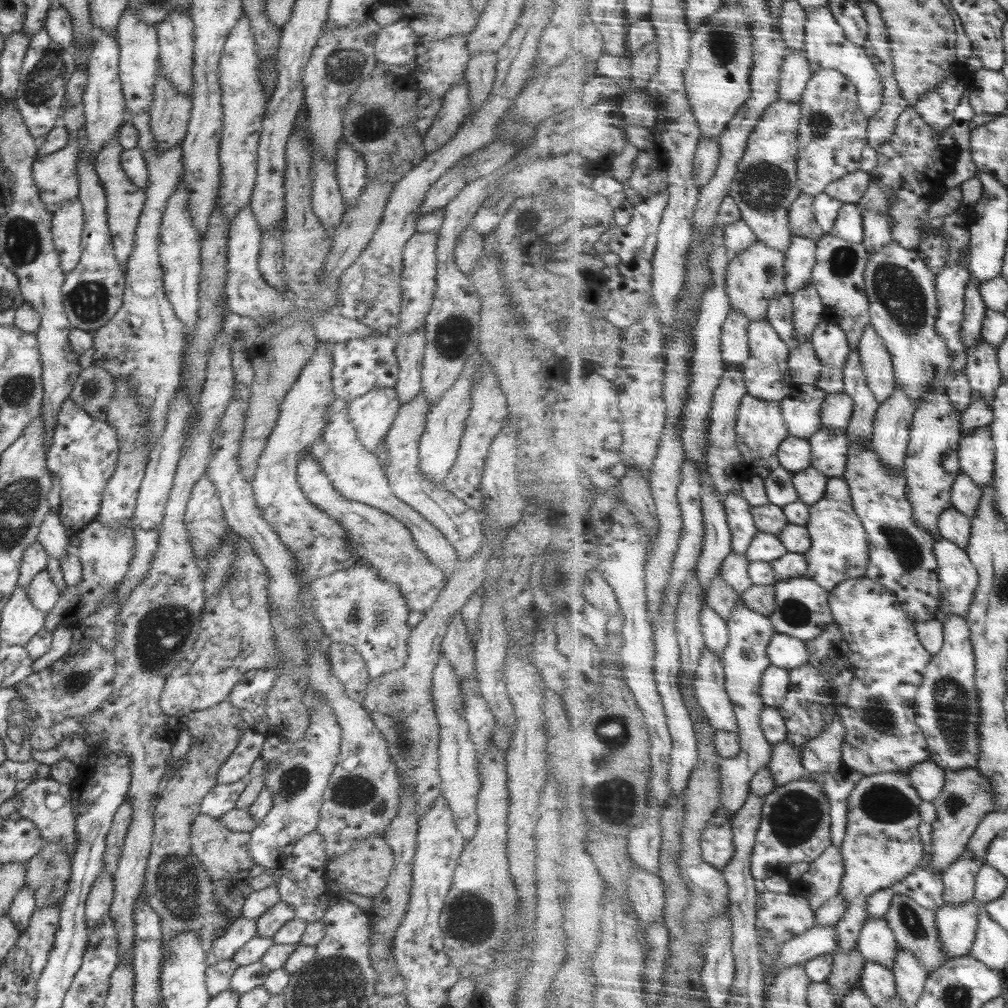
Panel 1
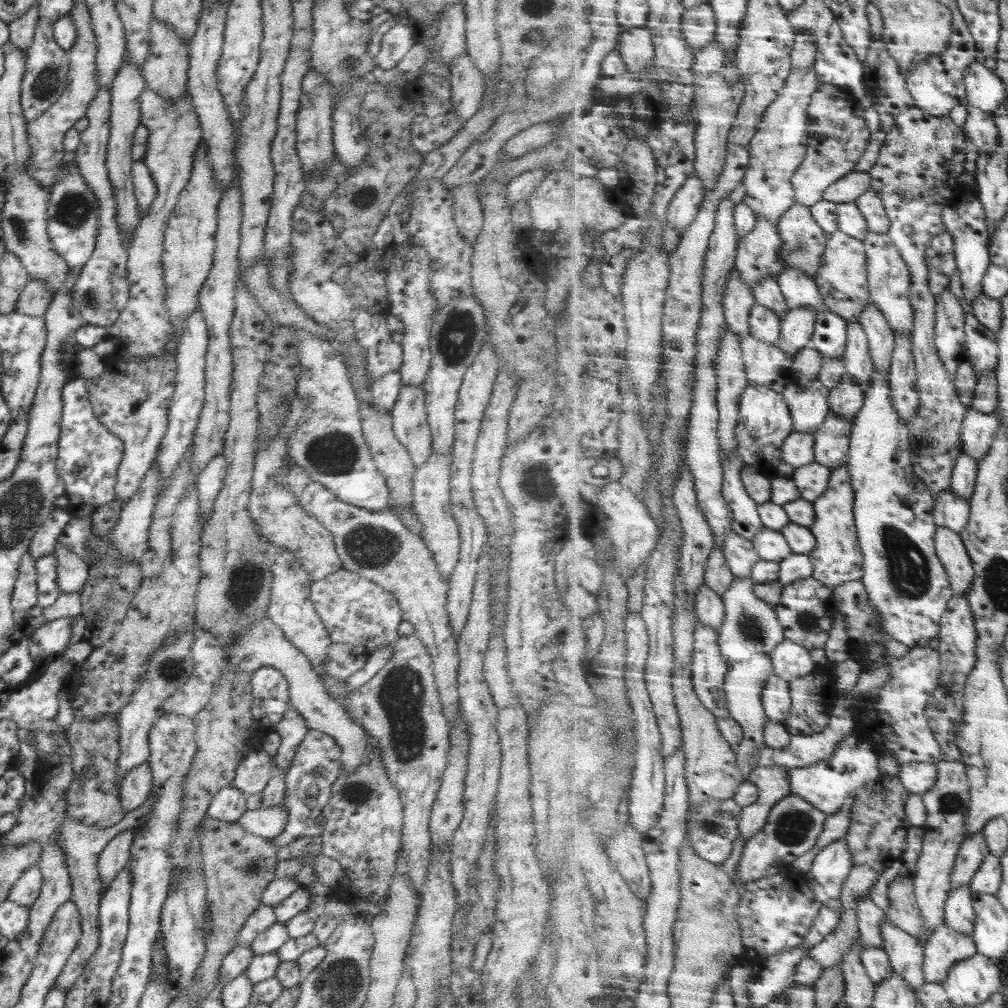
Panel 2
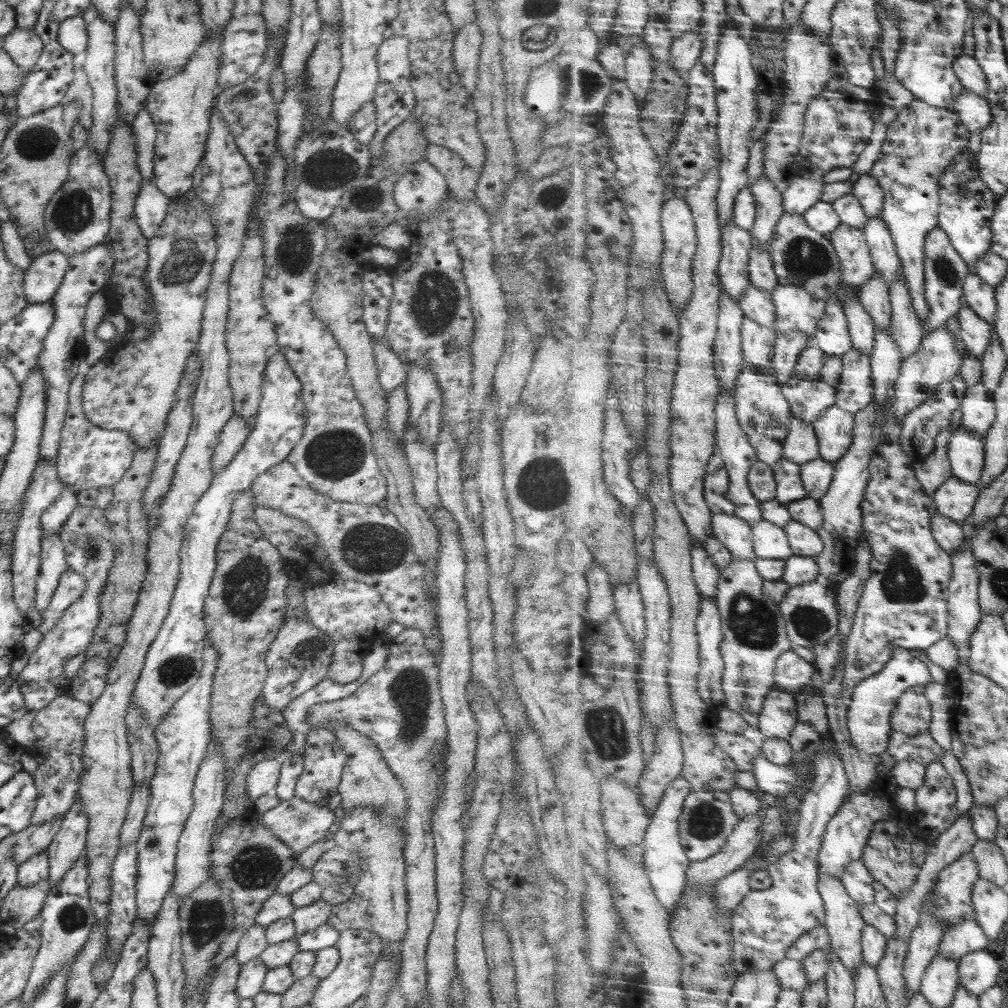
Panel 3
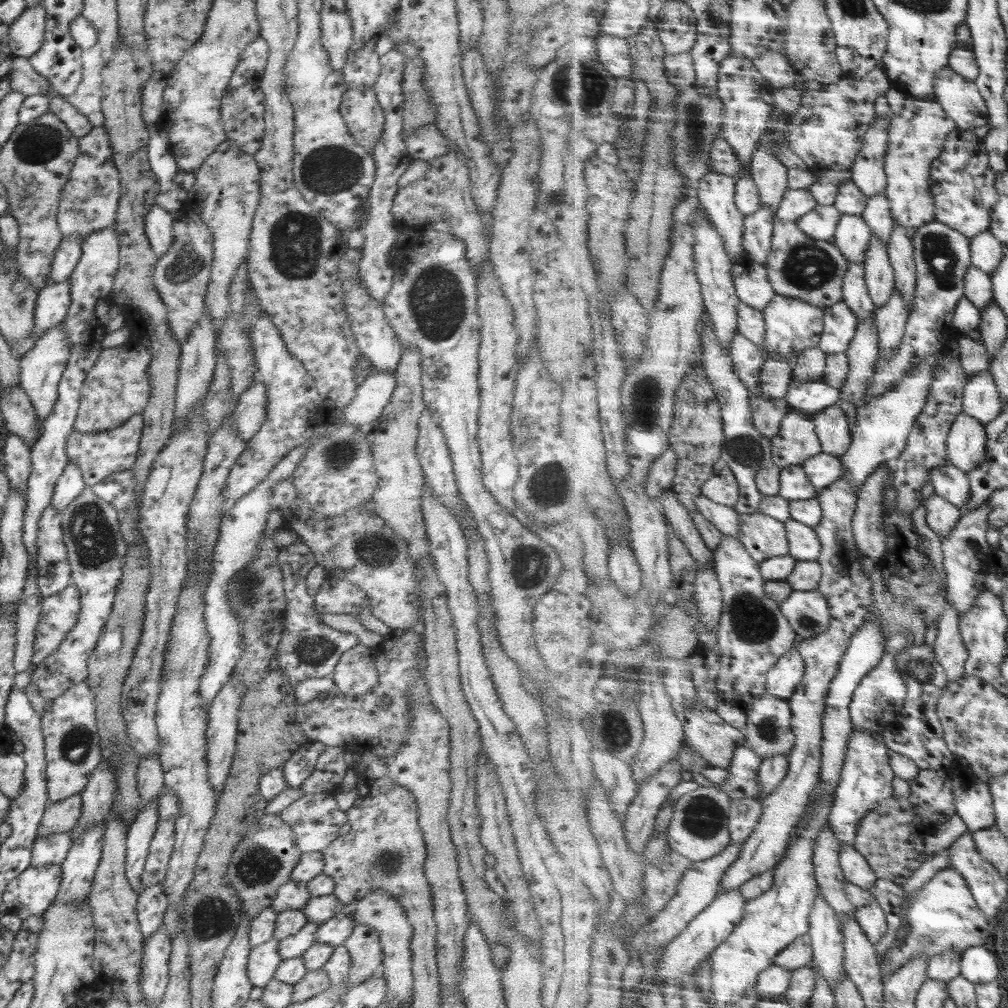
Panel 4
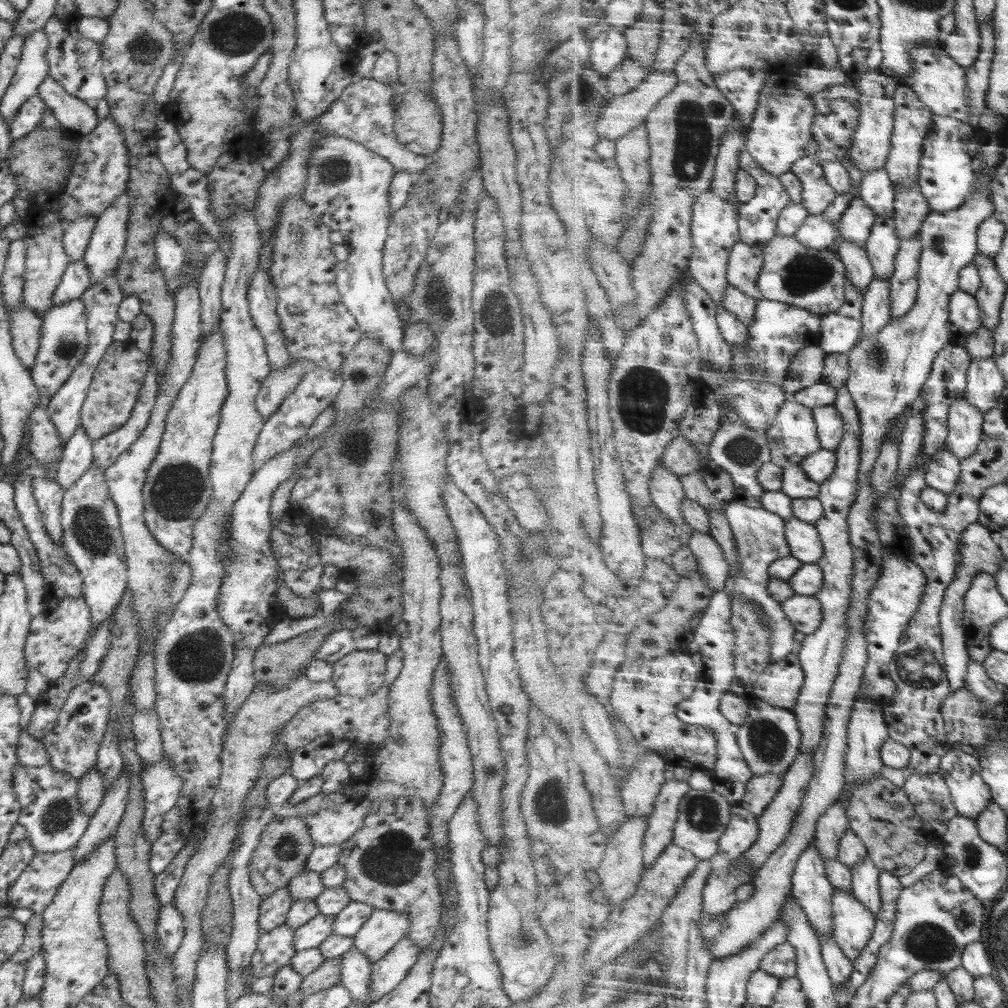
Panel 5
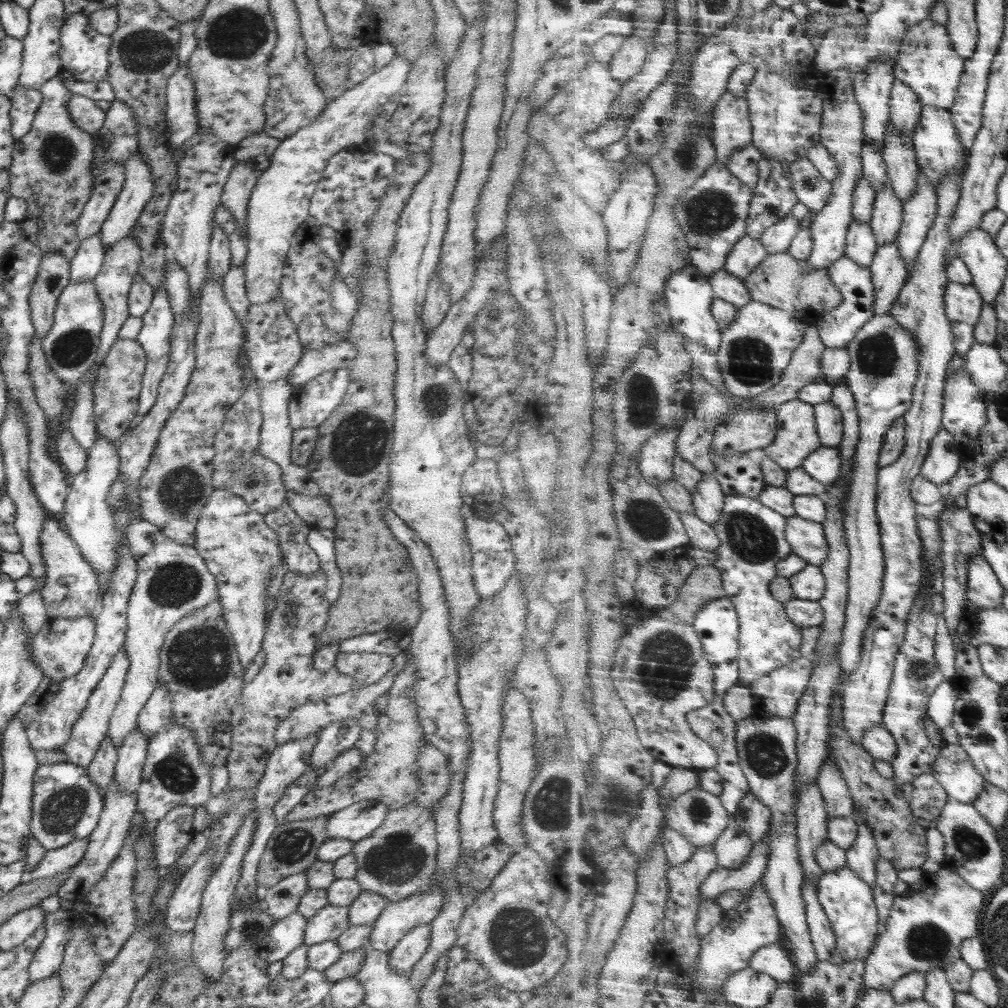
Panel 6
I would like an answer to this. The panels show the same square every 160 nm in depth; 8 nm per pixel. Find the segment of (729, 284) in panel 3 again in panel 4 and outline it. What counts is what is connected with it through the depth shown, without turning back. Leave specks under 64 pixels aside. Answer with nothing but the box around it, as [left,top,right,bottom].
[699,172,747,264]

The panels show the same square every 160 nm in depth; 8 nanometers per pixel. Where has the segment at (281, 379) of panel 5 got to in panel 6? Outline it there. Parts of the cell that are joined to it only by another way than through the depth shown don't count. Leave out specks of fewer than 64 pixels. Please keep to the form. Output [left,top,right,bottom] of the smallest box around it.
[288,339,359,390]

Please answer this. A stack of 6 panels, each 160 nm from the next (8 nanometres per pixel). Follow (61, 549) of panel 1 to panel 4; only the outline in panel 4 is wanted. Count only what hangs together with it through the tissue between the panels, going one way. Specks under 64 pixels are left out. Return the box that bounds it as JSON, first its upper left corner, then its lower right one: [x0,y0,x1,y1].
[32,582,80,665]

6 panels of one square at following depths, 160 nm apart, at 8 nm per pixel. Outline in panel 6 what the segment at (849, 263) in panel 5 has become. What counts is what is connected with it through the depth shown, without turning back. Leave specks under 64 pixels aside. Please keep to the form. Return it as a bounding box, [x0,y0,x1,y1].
[847,220,879,267]

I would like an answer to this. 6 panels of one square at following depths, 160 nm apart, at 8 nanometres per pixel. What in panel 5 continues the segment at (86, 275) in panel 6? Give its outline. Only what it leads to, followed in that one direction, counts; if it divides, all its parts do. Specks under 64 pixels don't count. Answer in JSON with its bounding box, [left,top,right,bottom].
[52,260,91,306]

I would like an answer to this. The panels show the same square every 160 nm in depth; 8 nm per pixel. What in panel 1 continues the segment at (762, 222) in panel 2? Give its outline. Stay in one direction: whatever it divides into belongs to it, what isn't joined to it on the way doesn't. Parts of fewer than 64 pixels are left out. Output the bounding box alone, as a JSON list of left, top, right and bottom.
[728,240,789,320]

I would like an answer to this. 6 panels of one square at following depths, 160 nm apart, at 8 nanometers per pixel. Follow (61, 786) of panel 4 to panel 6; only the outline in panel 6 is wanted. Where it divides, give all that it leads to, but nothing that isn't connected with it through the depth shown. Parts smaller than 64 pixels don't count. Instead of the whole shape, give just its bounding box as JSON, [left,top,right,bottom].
[63,647,129,768]

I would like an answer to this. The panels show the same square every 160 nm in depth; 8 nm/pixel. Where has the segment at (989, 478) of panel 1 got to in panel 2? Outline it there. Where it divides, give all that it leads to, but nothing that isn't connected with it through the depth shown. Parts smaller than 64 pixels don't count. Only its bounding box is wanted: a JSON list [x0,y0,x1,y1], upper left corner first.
[963,406,1001,462]

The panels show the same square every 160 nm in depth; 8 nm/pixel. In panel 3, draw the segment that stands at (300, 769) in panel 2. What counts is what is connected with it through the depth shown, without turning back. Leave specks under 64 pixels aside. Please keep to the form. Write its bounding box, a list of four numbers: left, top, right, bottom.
[294,727,347,804]

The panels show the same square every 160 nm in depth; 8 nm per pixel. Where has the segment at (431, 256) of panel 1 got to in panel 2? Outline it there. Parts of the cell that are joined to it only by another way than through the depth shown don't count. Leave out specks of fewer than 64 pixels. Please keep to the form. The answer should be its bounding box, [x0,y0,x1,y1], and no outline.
[386,243,437,390]

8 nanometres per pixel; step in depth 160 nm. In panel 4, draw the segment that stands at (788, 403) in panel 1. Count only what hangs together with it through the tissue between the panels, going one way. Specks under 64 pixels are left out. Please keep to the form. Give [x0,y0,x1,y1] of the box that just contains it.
[787,379,842,416]

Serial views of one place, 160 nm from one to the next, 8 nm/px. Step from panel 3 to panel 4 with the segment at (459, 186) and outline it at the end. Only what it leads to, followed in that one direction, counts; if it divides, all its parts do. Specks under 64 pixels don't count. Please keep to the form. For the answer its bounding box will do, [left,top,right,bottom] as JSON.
[404,122,450,161]

